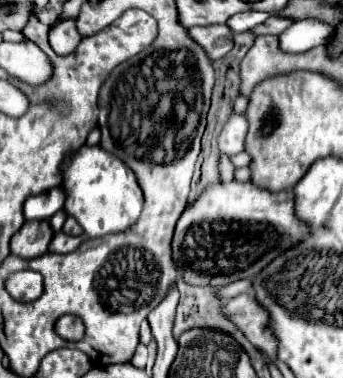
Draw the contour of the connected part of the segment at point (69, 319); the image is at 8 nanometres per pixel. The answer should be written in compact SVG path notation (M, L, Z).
M64 315L64 317L60 317L60 321L58 321L58 323L55 323L55 329L58 335L60 335L60 337L62 337L63 339L69 341L76 341L76 339L77 341L79 341L78 339L82 339L82 337L84 336L85 329L83 329L82 336L80 338L75 338L74 340L71 340L71 331L80 331L80 327L82 327L82 325L80 325L80 319L78 319L78 317L72 317L72 315Z

